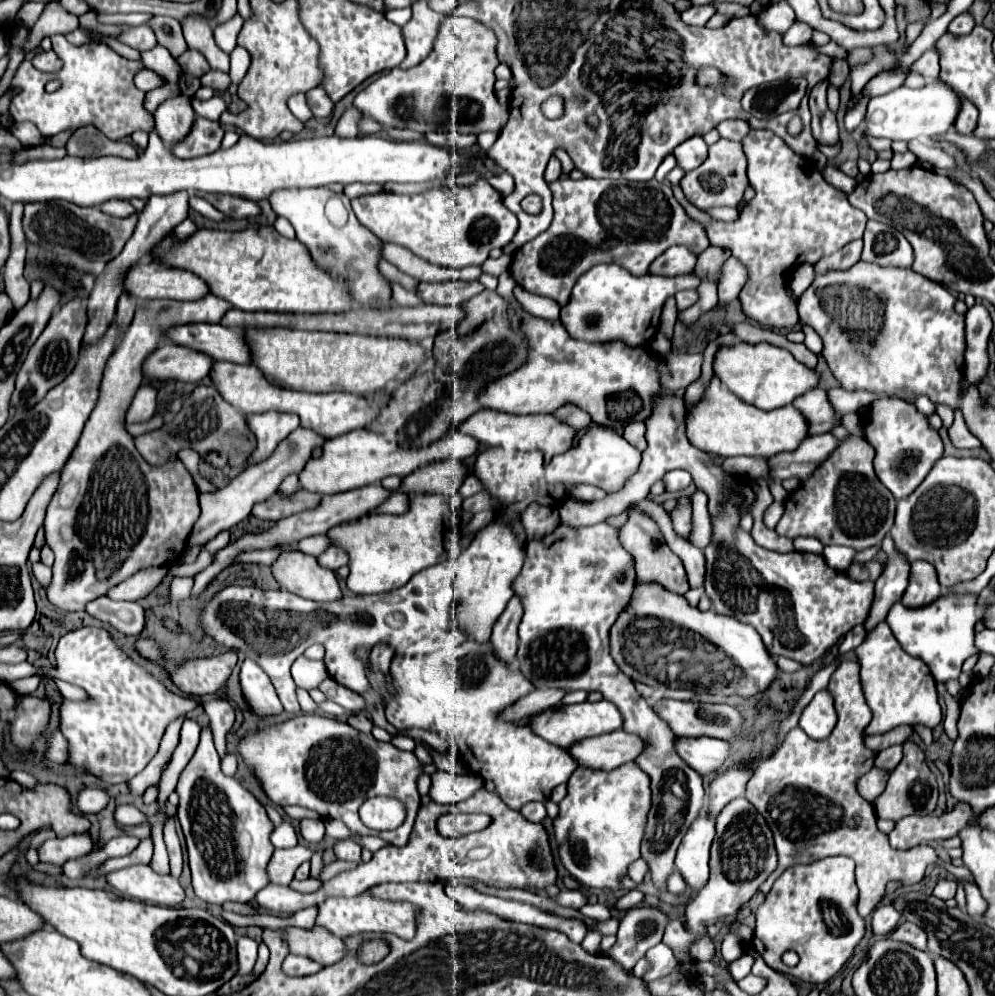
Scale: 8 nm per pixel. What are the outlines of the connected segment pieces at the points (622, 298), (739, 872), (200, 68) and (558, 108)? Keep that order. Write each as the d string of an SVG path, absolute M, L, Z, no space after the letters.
M614 263L594 265L574 285L570 301L560 311L560 321L574 339L588 339L594 343L622 341L634 347L644 343L648 345L658 331L660 311L666 299L676 295L678 291L696 289L698 285L700 277L696 273L676 277L646 273L642 277L634 277L624 267L618 267Z
M744 797L730 801L716 817L716 837L710 851L710 881L704 889L696 893L696 897L686 907L688 931L682 923L668 923L662 939L674 951L674 957L680 965L692 965L688 957L690 943L698 935L706 933L706 923L714 923L716 919L736 915L738 909L746 901L750 901L750 897L758 891L760 883L776 869L776 861L778 857L774 849L774 839L766 819L758 815L758 811L754 811L754 807Z
M188 49L184 55L180 55L178 65L182 67L184 75L194 75L194 77L202 77L206 71L210 71L206 57L194 49Z
M552 97L552 99L548 99L548 101L542 105L542 113L546 113L548 119L558 119L558 117L562 117L562 109L564 109L564 103L562 103L562 99L558 99L558 97Z

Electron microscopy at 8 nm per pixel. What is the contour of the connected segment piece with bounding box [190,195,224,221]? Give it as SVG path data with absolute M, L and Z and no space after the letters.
M190 197L190 207L194 209L194 211L198 211L200 215L204 215L204 217L208 217L208 219L214 219L214 221L222 221L224 219L224 215L218 211L218 209L214 209L206 199L202 199L202 197Z

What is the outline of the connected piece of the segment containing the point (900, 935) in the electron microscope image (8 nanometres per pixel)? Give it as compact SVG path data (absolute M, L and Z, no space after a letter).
M908 921L900 923L900 925L890 933L890 939L900 941L900 943L908 943L908 945L920 949L920 951L926 951L926 933L924 933L920 927L910 925Z

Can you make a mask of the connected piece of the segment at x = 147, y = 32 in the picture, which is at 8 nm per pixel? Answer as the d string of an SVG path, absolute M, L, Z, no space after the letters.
M130 27L126 29L120 37L118 37L122 43L138 49L138 51L146 51L146 49L152 49L156 45L156 37L152 33L150 27Z

